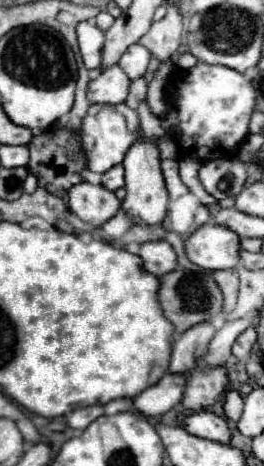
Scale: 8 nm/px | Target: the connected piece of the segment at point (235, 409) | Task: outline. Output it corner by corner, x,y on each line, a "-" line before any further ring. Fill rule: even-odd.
235,389
225,391
225,395
223,395
223,411
225,411
227,419
231,419
231,421
237,421
241,417
243,399
241,399
239,391
235,391

